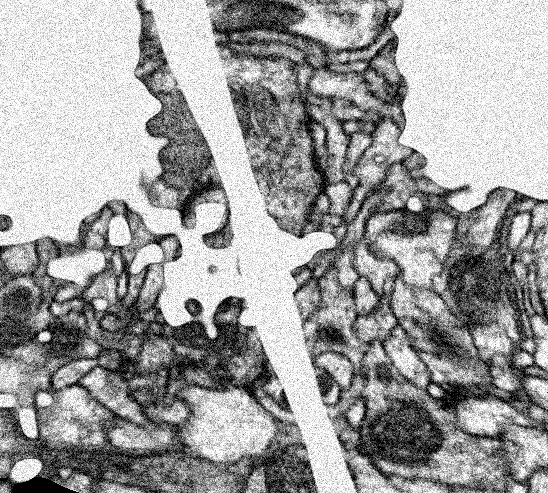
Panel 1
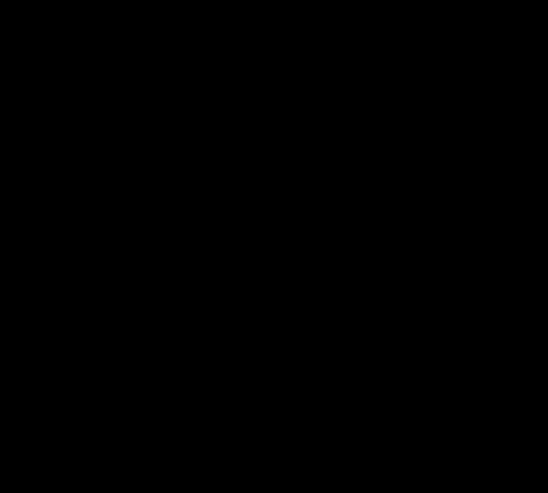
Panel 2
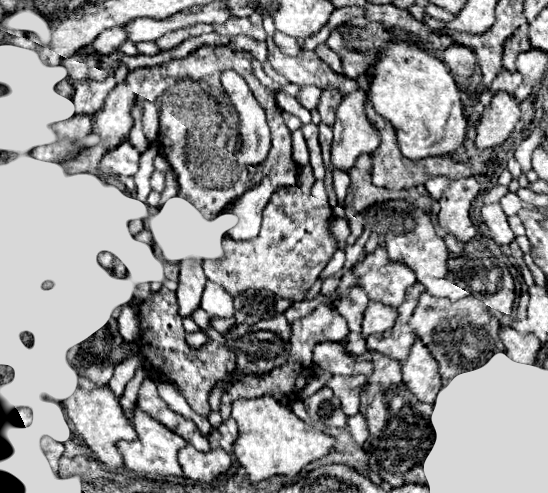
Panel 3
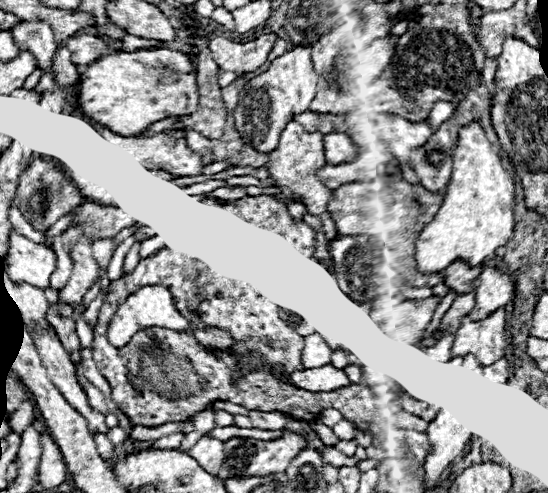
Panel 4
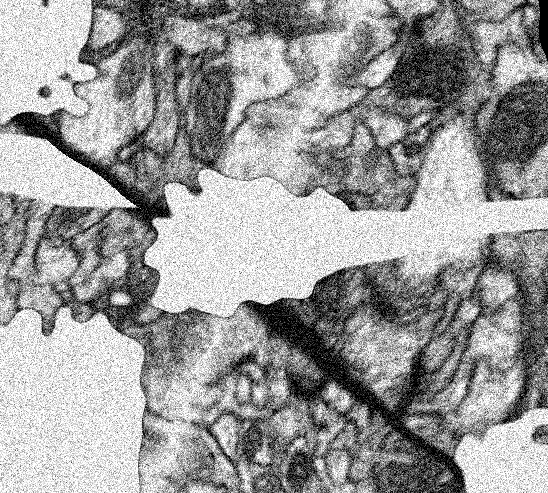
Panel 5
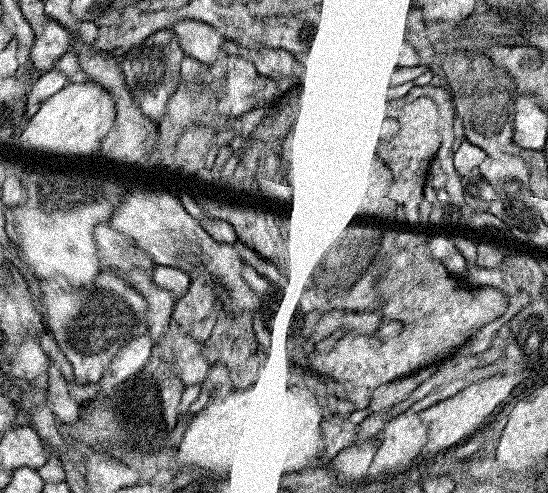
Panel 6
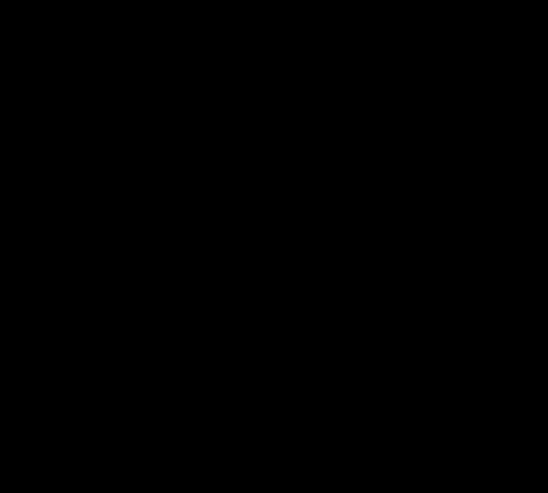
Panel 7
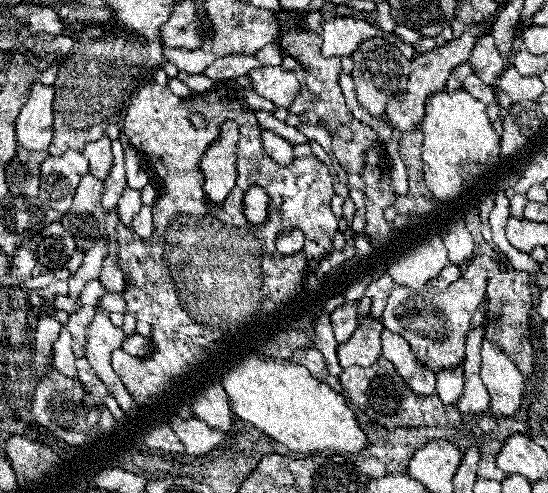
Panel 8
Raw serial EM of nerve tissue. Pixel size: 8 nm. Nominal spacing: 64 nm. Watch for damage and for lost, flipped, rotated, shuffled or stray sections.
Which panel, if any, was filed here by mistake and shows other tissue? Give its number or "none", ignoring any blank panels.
none

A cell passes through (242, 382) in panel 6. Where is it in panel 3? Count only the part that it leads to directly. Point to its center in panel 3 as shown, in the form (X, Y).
(287, 384)

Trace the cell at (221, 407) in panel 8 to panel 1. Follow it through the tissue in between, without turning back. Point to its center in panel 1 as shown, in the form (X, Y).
(174, 412)

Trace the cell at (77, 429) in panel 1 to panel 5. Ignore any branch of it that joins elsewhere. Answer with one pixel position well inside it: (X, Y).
(499, 334)

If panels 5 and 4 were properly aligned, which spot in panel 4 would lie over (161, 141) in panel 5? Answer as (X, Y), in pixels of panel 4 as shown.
(206, 127)

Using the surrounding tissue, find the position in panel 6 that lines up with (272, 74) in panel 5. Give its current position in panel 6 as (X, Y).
(71, 255)

